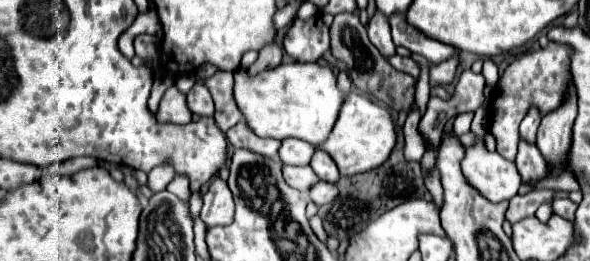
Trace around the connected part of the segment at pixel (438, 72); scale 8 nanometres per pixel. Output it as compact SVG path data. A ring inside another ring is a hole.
M454 57L454 59L448 59L448 61L440 63L440 65L430 65L430 85L436 87L436 85L452 83L458 63L460 63L460 59Z

